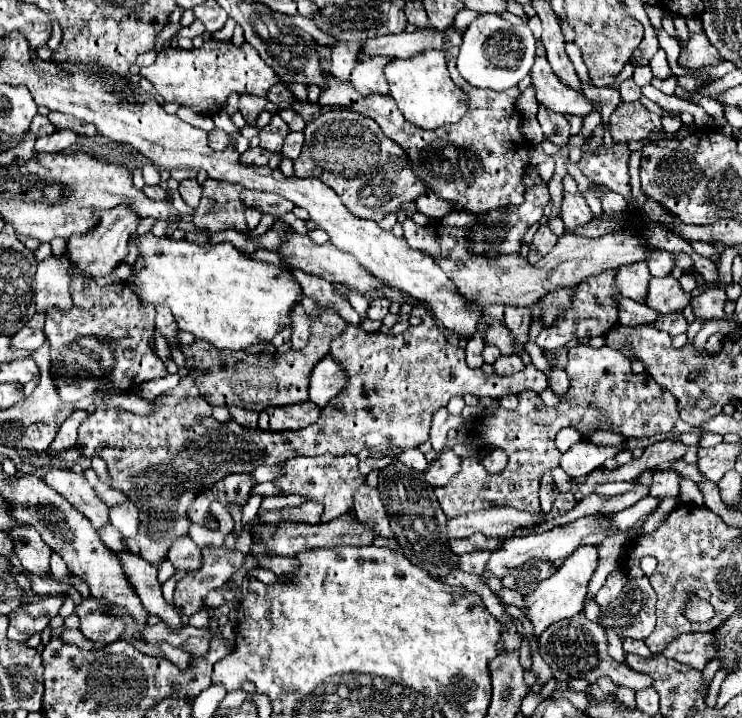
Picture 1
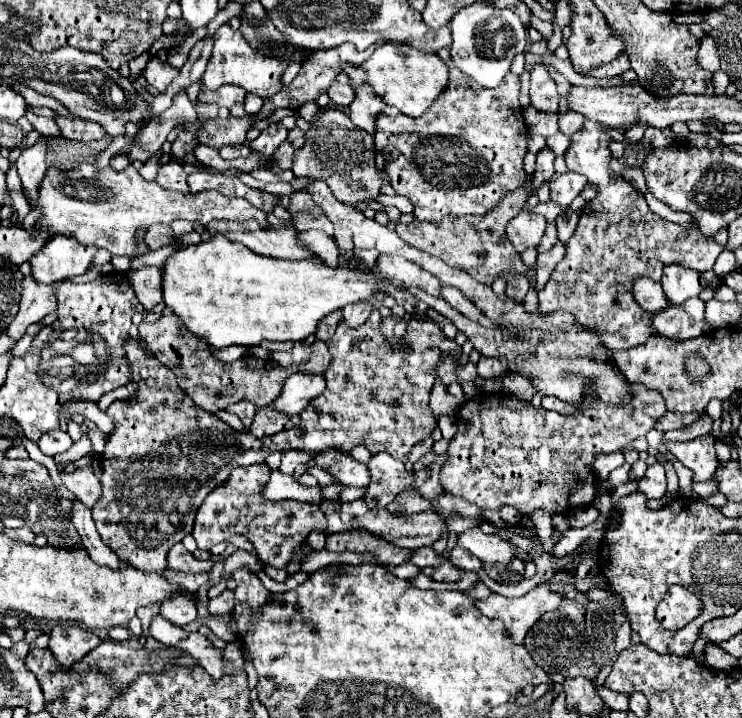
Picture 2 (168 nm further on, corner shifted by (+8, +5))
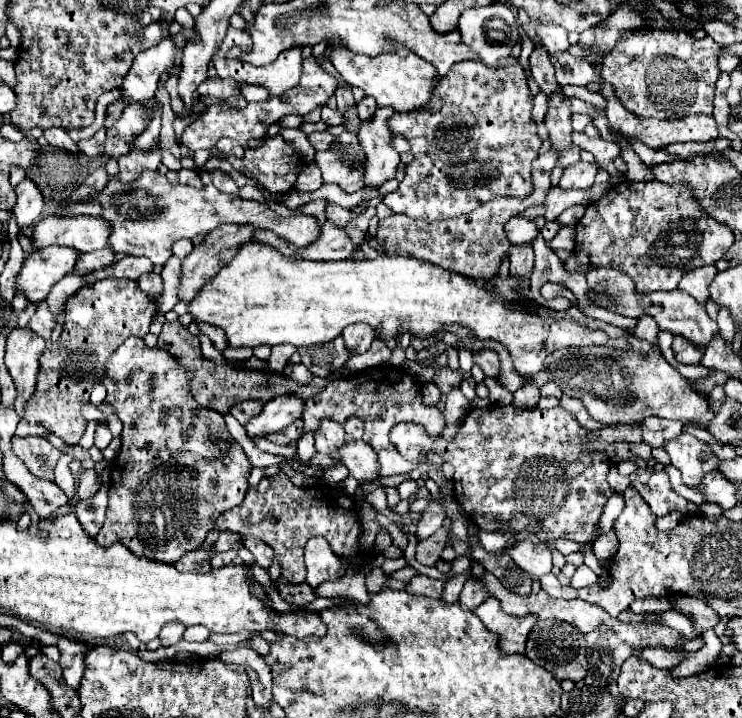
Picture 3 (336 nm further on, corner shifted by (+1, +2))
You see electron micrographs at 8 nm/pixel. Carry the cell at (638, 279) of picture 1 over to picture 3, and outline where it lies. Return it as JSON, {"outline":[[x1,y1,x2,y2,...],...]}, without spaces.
{"outline":[[674,289,674,291,654,291,654,293,638,293,632,291,628,293,630,301,626,301,626,313,622,315,630,315,630,317,642,317,642,315,650,315,660,329,672,331,674,335,682,335,684,339,688,339,690,343,694,343,700,349,706,349,708,343,720,333,718,323,712,321,706,313,706,307,702,303,696,303,688,293]]}

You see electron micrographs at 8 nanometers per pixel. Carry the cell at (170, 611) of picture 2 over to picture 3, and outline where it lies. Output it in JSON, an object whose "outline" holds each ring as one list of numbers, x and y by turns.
{"outline":[[168,623,162,627,158,639,160,639,160,647,170,647,170,645,176,645,180,639,182,639,182,633,184,633,184,625,182,623]]}

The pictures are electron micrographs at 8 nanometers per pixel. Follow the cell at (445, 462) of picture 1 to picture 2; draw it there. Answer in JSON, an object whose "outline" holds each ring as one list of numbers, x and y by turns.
{"outline":[[375,454,367,464,371,472,371,484,367,488,365,502,368,508,387,506,395,494,413,484,415,472,409,472,403,462,397,462,391,454]]}

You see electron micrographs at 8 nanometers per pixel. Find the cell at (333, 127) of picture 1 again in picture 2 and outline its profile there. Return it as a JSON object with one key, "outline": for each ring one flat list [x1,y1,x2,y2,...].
{"outline":[[329,108,311,120,311,128,305,132,305,146,295,150,291,170,295,176,325,180,335,198,347,206,373,202,381,194,381,186,389,184,389,174,385,168,381,172,377,170,375,158,367,160,367,146,373,146,373,136,359,126,353,126,345,112]]}

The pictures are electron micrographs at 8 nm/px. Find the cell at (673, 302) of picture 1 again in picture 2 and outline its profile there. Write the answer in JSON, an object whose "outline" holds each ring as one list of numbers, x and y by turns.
{"outline":[[679,264,665,266,663,276,661,276,661,286,671,304,681,304,687,298,699,296,699,292,705,288,705,284,707,282,699,276,697,270,683,268]]}

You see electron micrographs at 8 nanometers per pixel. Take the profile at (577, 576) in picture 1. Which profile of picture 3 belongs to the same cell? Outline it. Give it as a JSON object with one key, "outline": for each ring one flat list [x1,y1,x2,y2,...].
{"outline":[[488,597,478,609,474,609,474,613,480,617,480,621,486,625,486,629,496,633,500,651,508,653,508,655,524,653,526,637,528,637,530,629,534,627,534,623,538,621,536,617,516,619,516,617,506,615,494,597]]}

